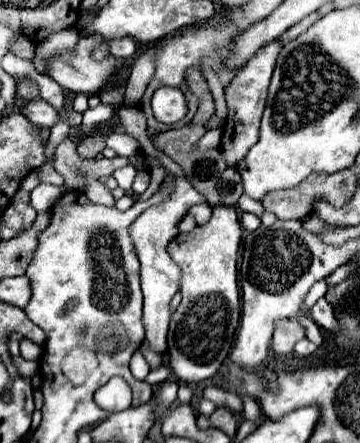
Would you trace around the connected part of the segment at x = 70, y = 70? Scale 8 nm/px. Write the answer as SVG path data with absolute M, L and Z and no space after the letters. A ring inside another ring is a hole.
M80 37L74 55L60 55L50 61L48 75L74 93L94 95L102 91L112 83L124 59L108 57L108 61L96 61L92 49L96 49L96 37Z

